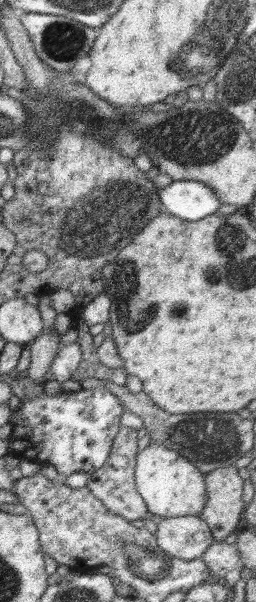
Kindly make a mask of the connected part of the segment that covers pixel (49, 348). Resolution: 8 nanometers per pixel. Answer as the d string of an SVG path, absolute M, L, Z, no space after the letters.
M47 295L39 296L38 311L41 313L43 328L29 344L31 362L28 377L38 385L46 383L44 375L48 373L52 360L59 350L61 335L55 330L56 312L52 309L51 299Z

